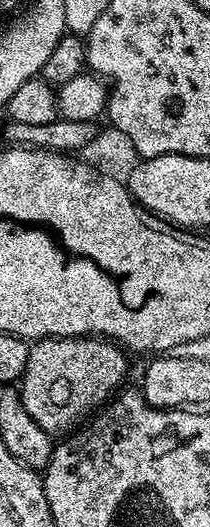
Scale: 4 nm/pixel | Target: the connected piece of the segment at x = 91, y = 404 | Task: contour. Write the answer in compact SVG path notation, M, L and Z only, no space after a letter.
M49 336L46 340L35 341L30 347L29 362L26 364L20 384L23 406L34 422L47 434L51 436L67 435L119 391L121 387L119 384L125 383L129 363L125 349L111 340L99 336Z

